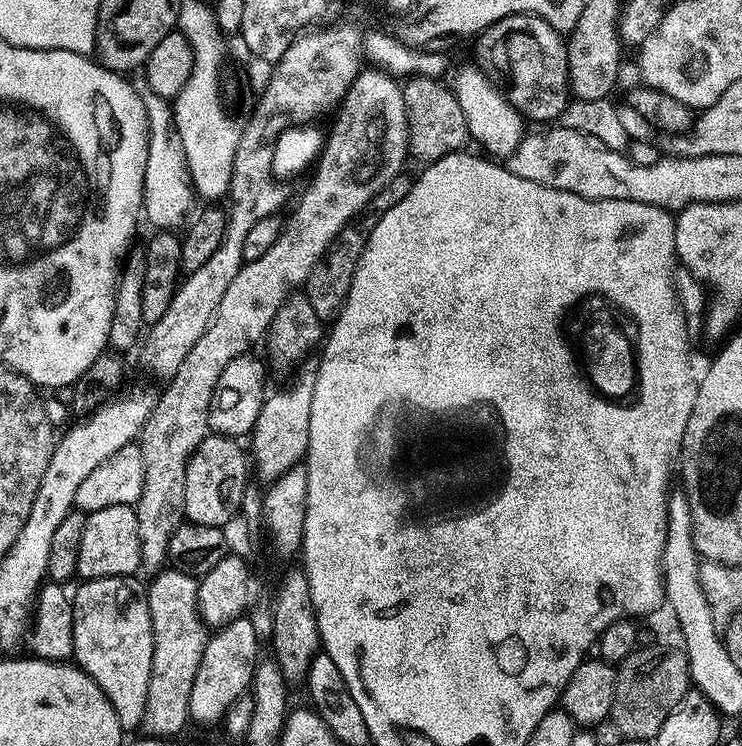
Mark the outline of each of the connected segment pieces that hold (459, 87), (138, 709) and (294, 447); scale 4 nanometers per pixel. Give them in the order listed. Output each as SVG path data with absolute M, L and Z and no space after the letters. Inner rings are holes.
M475 63L464 64L456 73L451 73L450 87L456 96L458 106L466 118L469 137L477 140L483 151L492 158L507 158L526 135L526 121L520 111L504 97L504 93L476 67ZM501 156L501 157L500 157Z
M111 576L110 578L94 578L77 583L75 592L71 593L72 613L74 614L74 650L72 655L75 663L90 678L94 678L94 682L98 682L98 686L102 690L102 694L106 694L106 698L110 698L110 706L114 706L114 714L118 714L118 722L121 728L131 730L131 728L139 729L144 723L144 714L146 712L146 690L150 690L150 670L154 662L154 638L152 637L152 619L150 618L150 606L148 605L148 589L145 581L136 576Z
M301 363L291 373L291 375L293 374L292 381L285 388L278 389L273 396L271 393L265 399L256 419L256 425L251 430L250 460L254 465L255 475L257 472L264 482L278 479L286 470L290 470L290 466L301 463L308 451L310 402L314 398L314 382L316 381L316 364L308 363Z

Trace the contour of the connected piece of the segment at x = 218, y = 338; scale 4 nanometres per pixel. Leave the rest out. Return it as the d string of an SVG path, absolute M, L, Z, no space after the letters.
M372 66L367 70L361 70L356 73L355 80L348 86L348 91L344 93L339 101L338 109L340 113L336 116L336 125L332 128L332 133L328 132L323 148L320 151L319 159L314 164L316 173L312 176L312 181L308 184L308 189L300 196L300 201L296 204L296 209L289 214L288 220L283 221L278 238L274 242L274 246L270 246L270 250L266 250L266 254L262 254L262 258L257 260L249 260L238 270L238 275L234 278L234 282L230 282L230 286L226 286L226 294L222 294L222 302L218 302L218 306L214 310L214 314L210 318L210 326L206 326L206 330L202 330L202 338L198 338L198 342L194 342L194 346L190 346L190 354L186 354L186 358L182 358L182 366L178 366L178 370L173 374L172 379L163 385L164 393L161 391L156 397L156 405L150 414L150 418L144 423L138 440L142 450L142 458L144 459L144 485L142 486L142 494L138 498L138 502L134 505L136 509L136 517L138 518L138 536L140 545L142 546L142 554L140 555L140 563L143 571L148 574L155 574L165 567L168 560L168 547L170 546L170 534L174 534L174 530L182 523L184 516L184 495L186 494L186 466L188 458L192 456L198 445L204 441L205 436L209 435L208 426L208 410L210 406L210 398L214 386L218 386L218 377L222 374L222 370L226 370L226 365L234 358L245 355L249 351L251 344L261 343L262 337L267 329L272 327L272 320L276 316L276 312L284 304L289 296L293 295L303 285L304 279L310 274L310 270L314 270L314 266L327 252L330 245L336 241L336 236L344 228L349 227L353 223L352 220L356 215L363 213L367 209L370 201L377 196L390 182L390 178L401 175L405 171L404 159L409 159L408 150L408 119L406 118L406 106L404 105L404 90L398 83L397 77L390 76L386 72L381 72L379 68Z

